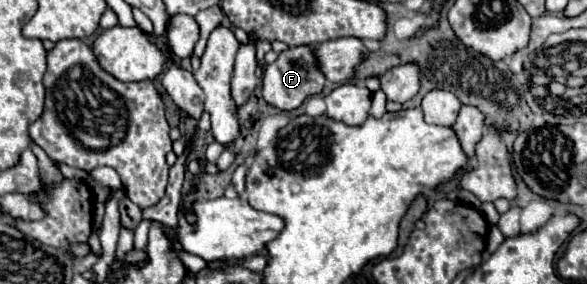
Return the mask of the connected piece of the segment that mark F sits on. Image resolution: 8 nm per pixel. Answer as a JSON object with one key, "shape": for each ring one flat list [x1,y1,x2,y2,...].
{"shape":[[300,45,290,47,278,55,278,59,266,67,264,83,262,83,262,97,268,105,274,105,280,111,294,111,298,109,306,97,318,95,324,89,324,75,320,73,316,59,312,55,312,47]]}

